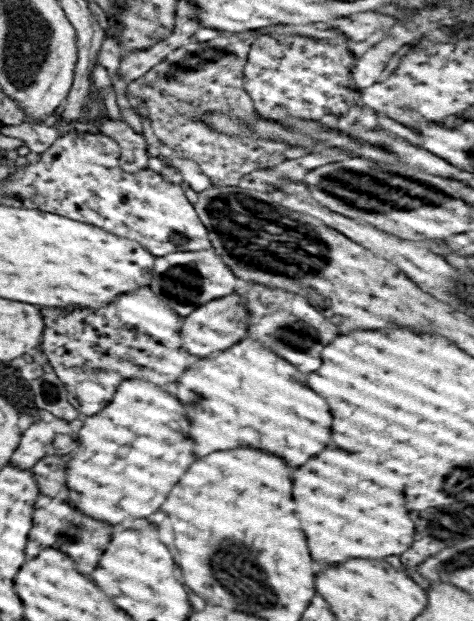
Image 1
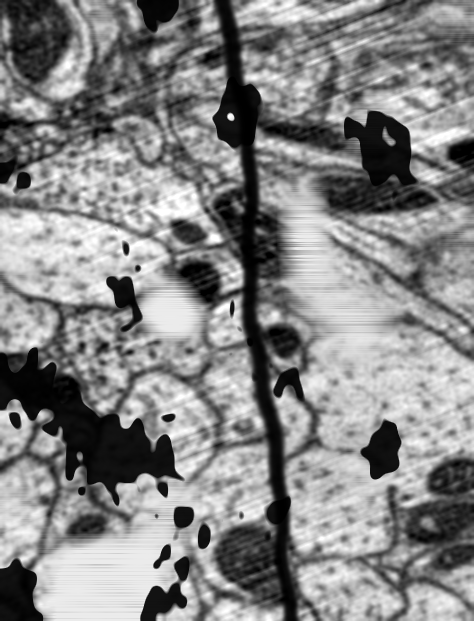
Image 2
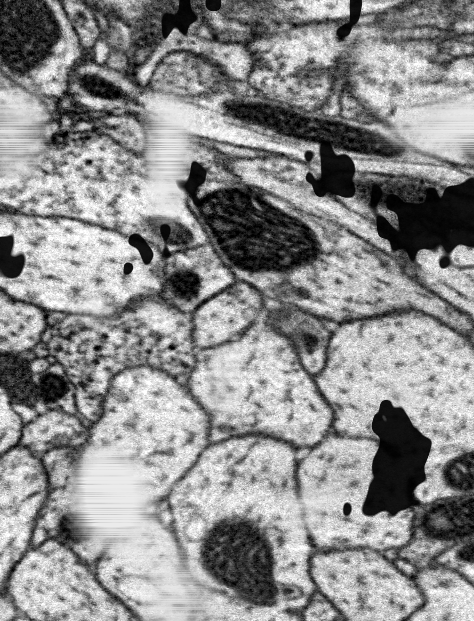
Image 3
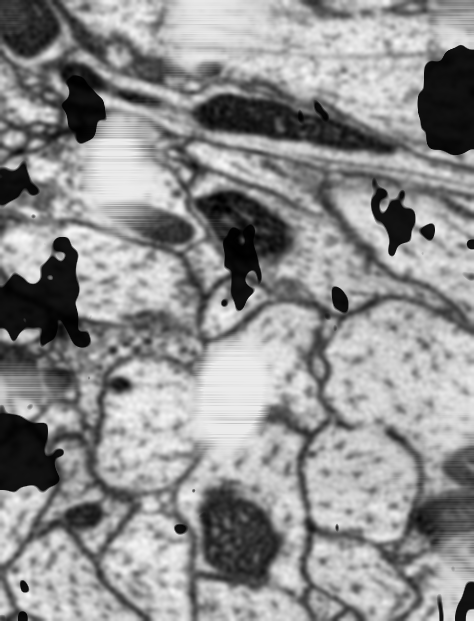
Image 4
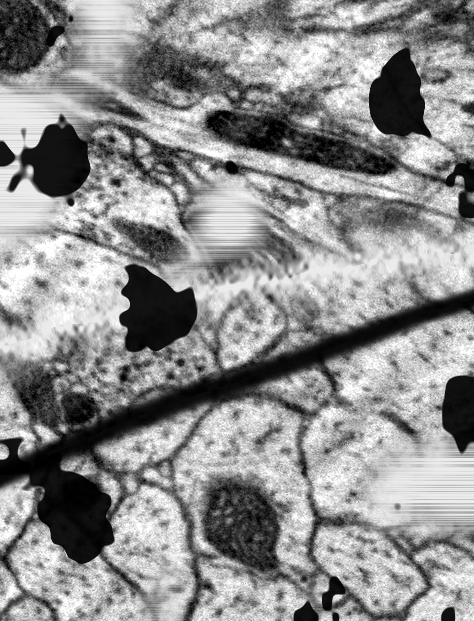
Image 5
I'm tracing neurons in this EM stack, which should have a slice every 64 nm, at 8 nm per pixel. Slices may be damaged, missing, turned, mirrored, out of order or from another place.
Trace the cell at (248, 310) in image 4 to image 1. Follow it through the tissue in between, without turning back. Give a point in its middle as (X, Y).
(215, 326)

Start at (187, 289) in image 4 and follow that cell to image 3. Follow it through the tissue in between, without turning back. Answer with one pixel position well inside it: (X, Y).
(64, 265)

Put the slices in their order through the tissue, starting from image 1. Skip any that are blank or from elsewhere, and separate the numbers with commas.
1, 2, 3, 5, 4

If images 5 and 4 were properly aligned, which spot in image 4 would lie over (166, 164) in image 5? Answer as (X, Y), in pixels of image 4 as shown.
(173, 150)

